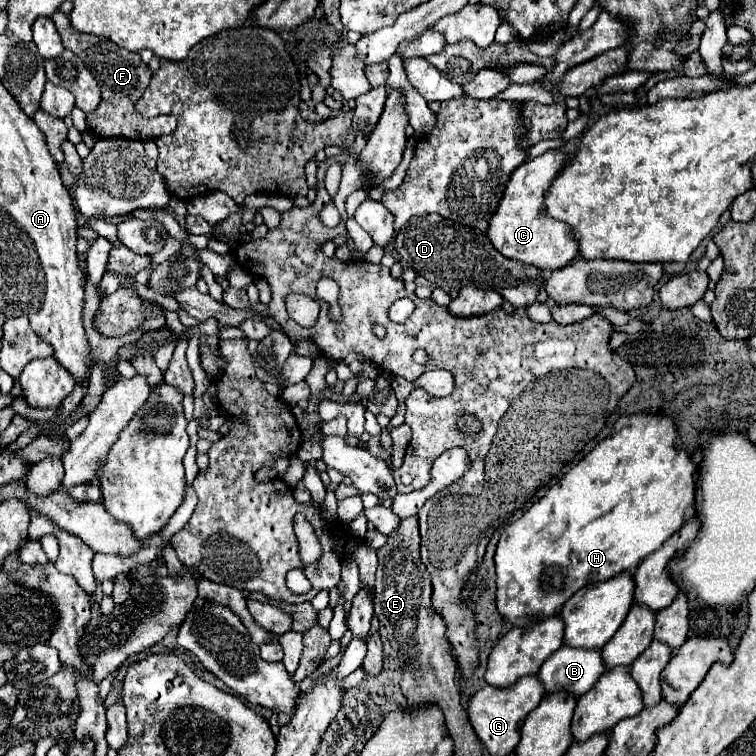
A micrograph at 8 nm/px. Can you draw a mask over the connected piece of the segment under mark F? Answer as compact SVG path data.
M56 11L52 15L52 21L56 23L56 29L62 37L62 43L66 49L70 49L72 53L76 53L86 69L94 75L96 83L100 85L100 93L102 93L102 101L100 105L86 115L88 121L88 129L96 139L108 139L108 137L122 137L122 139L140 139L140 141L150 141L150 139L158 139L162 135L168 135L176 129L176 117L154 117L154 119L142 119L142 115L136 111L136 101L140 99L140 95L144 93L144 89L148 87L148 81L152 77L152 71L148 65L144 65L144 61L140 59L138 53L126 51L124 55L120 53L120 47L114 45L112 41L104 39L104 37L96 37L96 35L84 35L78 33L72 25L70 19Z

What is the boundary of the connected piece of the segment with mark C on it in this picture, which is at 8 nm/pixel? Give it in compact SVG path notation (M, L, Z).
M548 151L528 163L522 163L510 177L504 197L490 219L488 239L492 241L494 249L500 251L504 257L520 261L526 265L533 265L544 271L554 271L568 265L576 255L578 247L570 233L570 227L562 221L554 221L544 213L544 193L564 167L566 157L560 151Z

